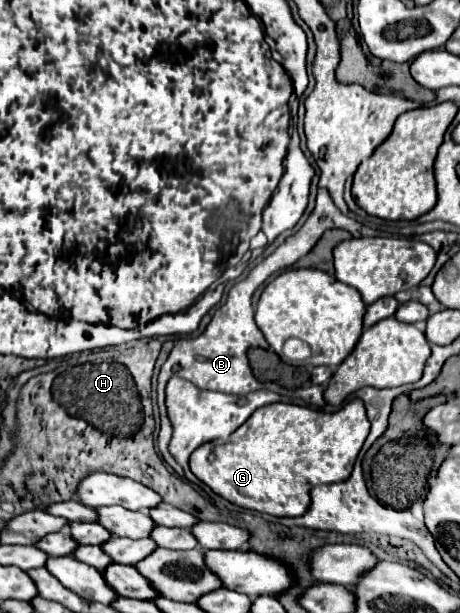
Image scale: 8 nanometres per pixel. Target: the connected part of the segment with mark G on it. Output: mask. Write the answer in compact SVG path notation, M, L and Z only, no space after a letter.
M358 398L332 414L296 404L268 404L258 408L228 438L196 448L190 456L190 470L240 508L270 516L306 512L312 486L342 482L350 476L368 432L366 408Z

